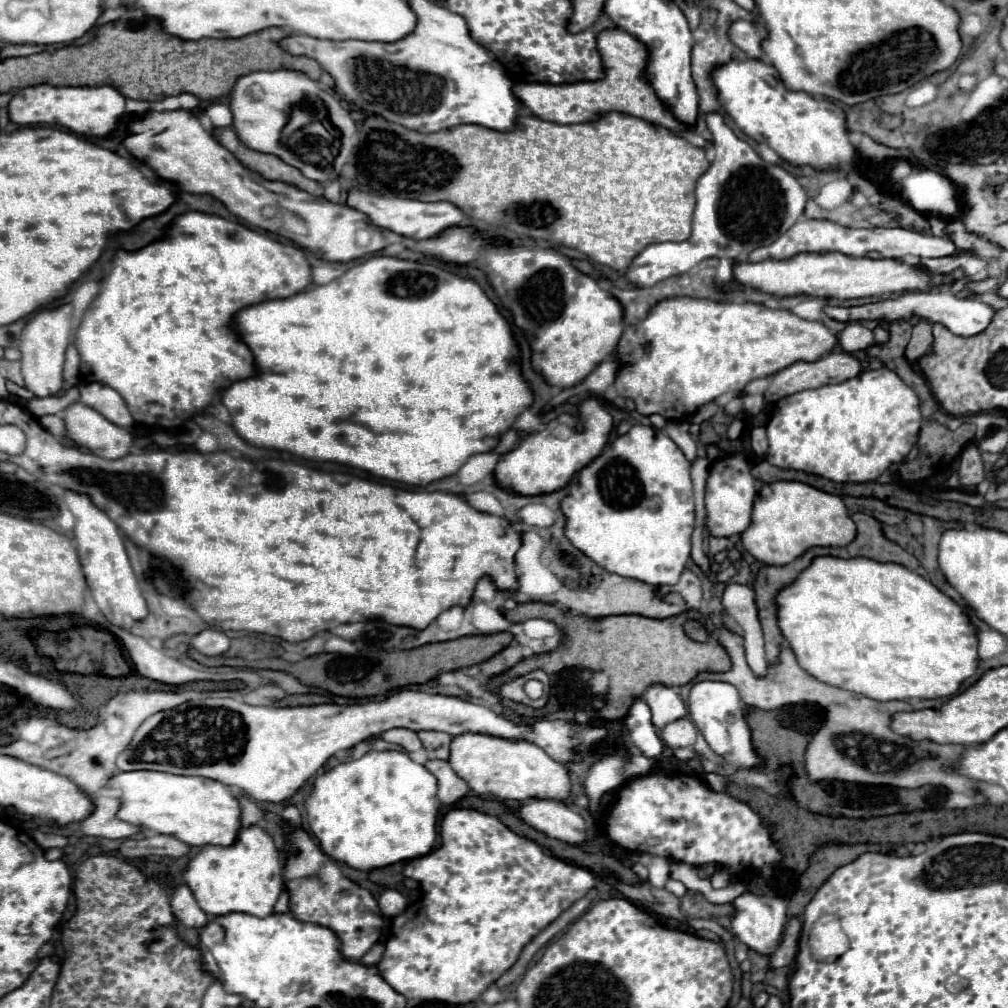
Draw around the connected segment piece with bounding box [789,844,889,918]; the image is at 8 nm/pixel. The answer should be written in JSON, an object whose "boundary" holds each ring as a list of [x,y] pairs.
{"boundary":[[[833,844],[833,846],[823,846],[811,856],[811,864],[807,872],[799,880],[799,890],[791,896],[791,906],[789,906],[789,916],[803,918],[805,906],[813,900],[815,892],[821,888],[821,884],[841,866],[851,864],[857,860],[861,854],[867,852],[889,852],[889,846],[883,844]]]}

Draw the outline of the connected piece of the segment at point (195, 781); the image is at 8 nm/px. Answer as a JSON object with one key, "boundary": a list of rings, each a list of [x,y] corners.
{"boundary":[[[137,770],[137,772],[117,772],[109,780],[111,788],[119,788],[123,792],[121,796],[121,810],[117,818],[143,826],[145,830],[153,830],[157,834],[169,834],[175,836],[181,842],[187,842],[189,846],[231,846],[237,842],[237,834],[241,830],[241,804],[239,800],[217,780],[209,780],[203,776],[177,776],[177,774],[165,774],[165,772],[147,772],[147,770]]]}

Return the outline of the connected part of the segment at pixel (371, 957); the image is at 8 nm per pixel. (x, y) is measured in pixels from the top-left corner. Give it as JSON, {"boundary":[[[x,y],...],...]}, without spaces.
{"boundary":[[[377,942],[377,944],[375,944],[375,946],[361,958],[361,962],[365,962],[365,964],[377,964],[377,962],[381,960],[383,952],[385,952],[385,944]]]}

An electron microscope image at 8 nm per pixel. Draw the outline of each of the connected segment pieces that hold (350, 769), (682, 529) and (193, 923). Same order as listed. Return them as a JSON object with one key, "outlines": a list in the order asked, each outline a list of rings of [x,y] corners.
{"outlines":[[[[367,752],[365,756],[337,764],[333,770],[317,776],[311,796],[305,802],[311,832],[319,840],[321,850],[337,862],[355,870],[375,870],[401,860],[413,860],[433,850],[437,840],[437,816],[441,802],[437,802],[437,778],[405,752]]],[[[641,424],[633,426],[625,436],[617,436],[599,458],[595,458],[589,466],[585,466],[579,472],[579,496],[577,498],[567,496],[561,502],[563,514],[567,516],[565,536],[571,540],[571,544],[575,548],[579,548],[585,556],[589,556],[593,562],[597,562],[601,568],[605,568],[609,572],[615,572],[619,576],[627,576],[627,578],[633,578],[633,580],[639,580],[645,584],[653,584],[653,586],[677,584],[681,572],[685,570],[687,560],[691,558],[691,534],[693,534],[693,526],[695,526],[695,504],[693,504],[693,486],[691,486],[689,470],[691,470],[691,464],[685,460],[685,456],[681,454],[677,444],[669,436],[665,436],[659,430],[653,430],[651,426],[641,426]]],[[[177,886],[171,898],[171,908],[173,914],[179,918],[179,922],[185,924],[187,928],[201,930],[209,922],[209,916],[199,908],[193,892],[187,886]]]]}

